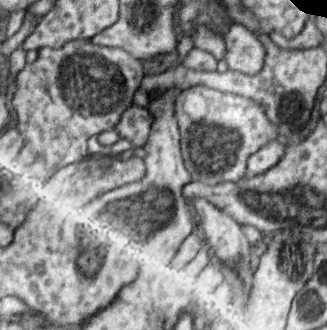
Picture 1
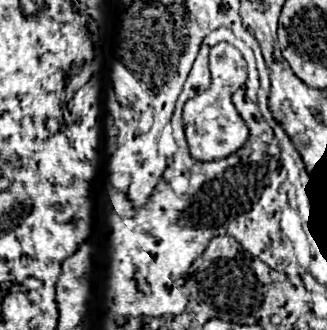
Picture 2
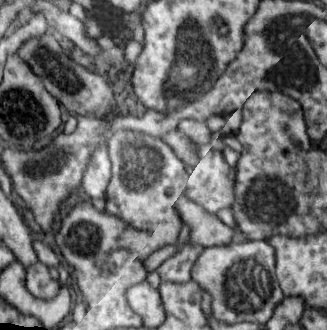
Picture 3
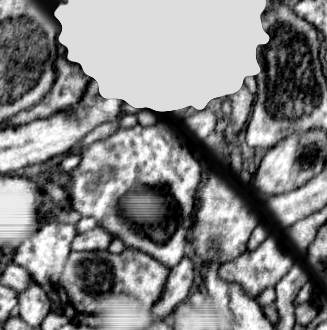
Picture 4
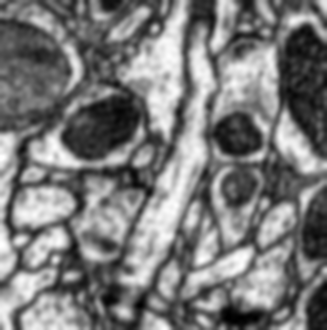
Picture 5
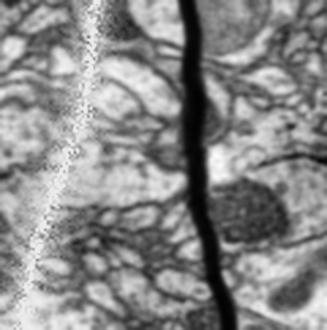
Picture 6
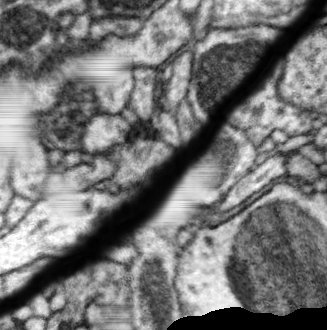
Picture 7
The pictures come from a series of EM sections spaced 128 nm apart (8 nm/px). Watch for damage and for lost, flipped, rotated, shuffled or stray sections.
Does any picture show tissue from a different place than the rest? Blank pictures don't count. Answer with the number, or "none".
2

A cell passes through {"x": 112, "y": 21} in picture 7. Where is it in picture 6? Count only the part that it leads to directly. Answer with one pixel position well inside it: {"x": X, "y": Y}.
{"x": 137, "y": 292}

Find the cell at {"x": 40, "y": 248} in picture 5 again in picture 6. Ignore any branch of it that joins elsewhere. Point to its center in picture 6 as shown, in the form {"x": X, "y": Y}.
{"x": 114, "y": 101}

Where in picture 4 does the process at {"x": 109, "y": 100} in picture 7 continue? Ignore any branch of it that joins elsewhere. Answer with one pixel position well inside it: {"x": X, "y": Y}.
{"x": 294, "y": 161}

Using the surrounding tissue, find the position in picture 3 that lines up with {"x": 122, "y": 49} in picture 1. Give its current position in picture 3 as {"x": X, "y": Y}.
{"x": 255, "y": 245}

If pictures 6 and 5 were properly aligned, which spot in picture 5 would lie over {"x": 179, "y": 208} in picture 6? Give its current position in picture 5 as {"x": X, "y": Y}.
{"x": 190, "y": 213}

